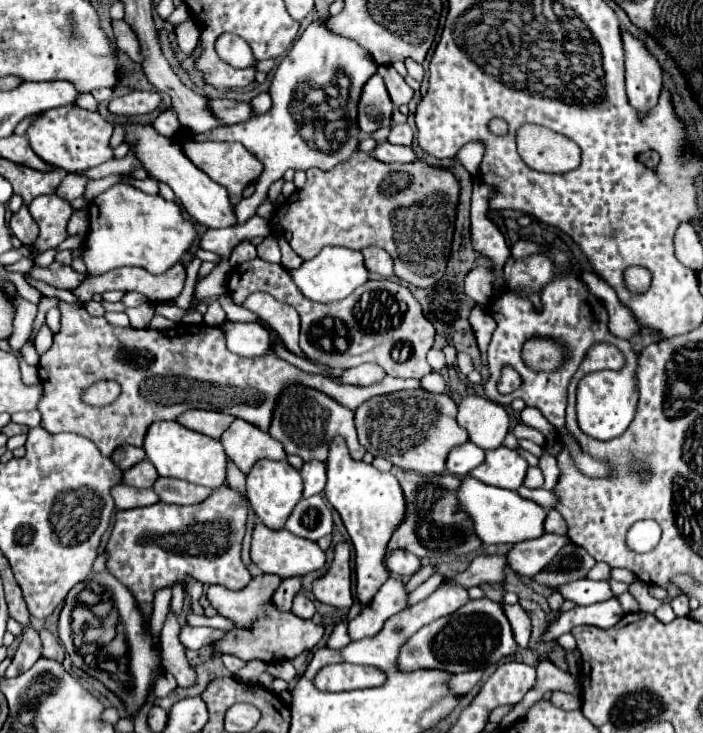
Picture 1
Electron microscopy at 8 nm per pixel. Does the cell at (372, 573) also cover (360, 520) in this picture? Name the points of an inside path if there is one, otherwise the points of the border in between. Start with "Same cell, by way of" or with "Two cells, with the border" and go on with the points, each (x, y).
Same cell, by way of (373, 545)

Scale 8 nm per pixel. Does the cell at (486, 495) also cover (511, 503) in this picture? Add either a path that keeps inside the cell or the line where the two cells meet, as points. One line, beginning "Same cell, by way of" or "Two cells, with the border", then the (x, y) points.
Same cell, by way of (511, 502)

